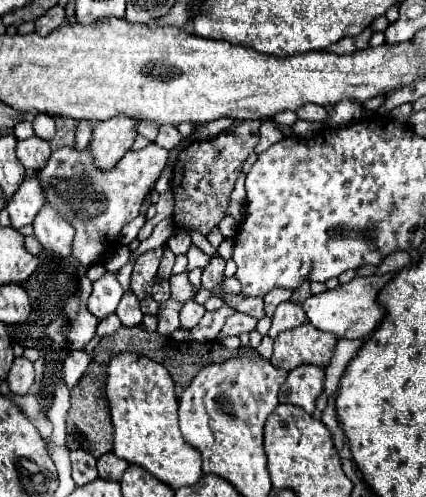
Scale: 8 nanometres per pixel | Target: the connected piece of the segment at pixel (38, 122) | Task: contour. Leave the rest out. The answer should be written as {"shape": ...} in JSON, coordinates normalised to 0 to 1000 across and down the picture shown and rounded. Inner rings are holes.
{"shape":[[[85,231],[85,239],[80,239],[75,252],[80,252],[80,268],[85,268],[94,280],[108,280],[108,284],[127,280],[127,272],[131,272],[127,235],[117,235],[117,231]]]}

